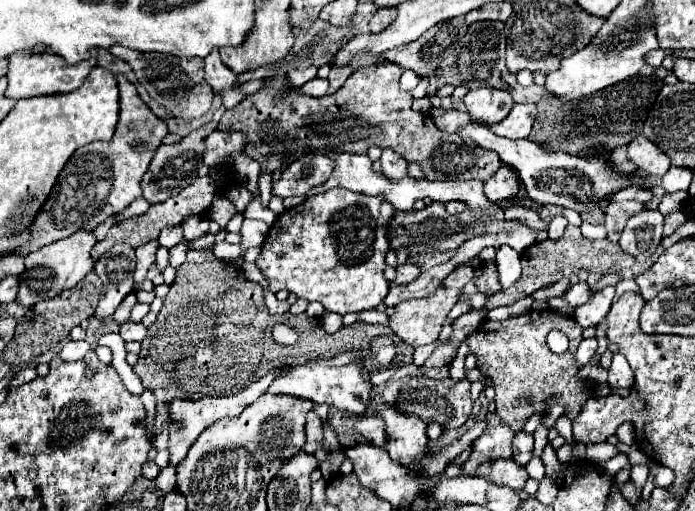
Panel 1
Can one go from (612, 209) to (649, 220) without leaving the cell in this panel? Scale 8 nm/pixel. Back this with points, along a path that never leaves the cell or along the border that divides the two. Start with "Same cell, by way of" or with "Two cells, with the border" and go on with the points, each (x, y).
Two cells, with the border (618, 243), (621, 233), (625, 230), (627, 221), (631, 217), (642, 213), (647, 207)

